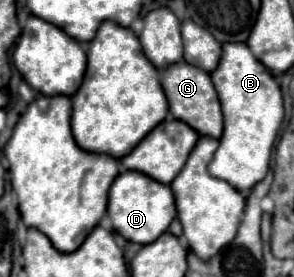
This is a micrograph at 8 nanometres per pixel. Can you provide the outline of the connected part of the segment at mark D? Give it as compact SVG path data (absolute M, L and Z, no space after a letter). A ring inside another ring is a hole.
M127 170L115 178L109 190L107 212L111 216L115 232L125 240L137 244L149 244L155 238L159 238L159 234L163 234L169 228L171 220L177 216L173 190L167 184L161 184L151 176L135 170Z

